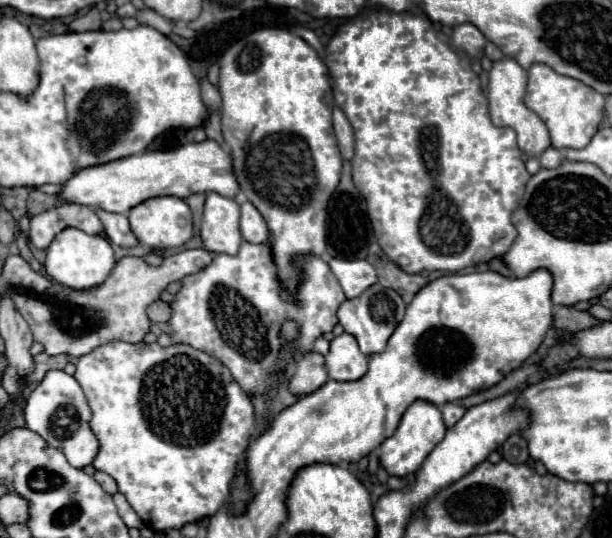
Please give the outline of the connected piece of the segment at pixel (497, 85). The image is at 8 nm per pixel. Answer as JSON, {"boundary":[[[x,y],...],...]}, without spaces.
{"boundary":[[[505,57],[495,61],[489,71],[489,87],[487,87],[489,113],[491,113],[491,121],[497,127],[511,127],[517,133],[517,145],[521,147],[523,153],[527,153],[529,157],[539,157],[551,145],[551,139],[543,121],[533,111],[529,111],[523,103],[525,85],[527,85],[527,71],[515,59]]]}

